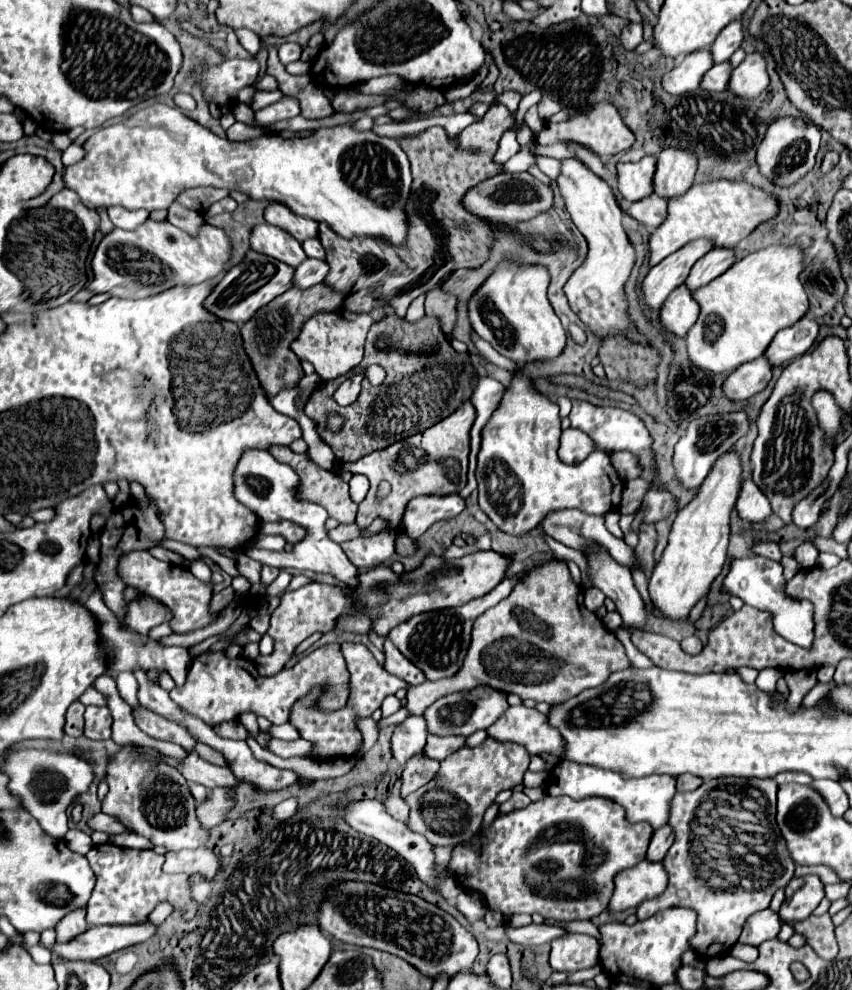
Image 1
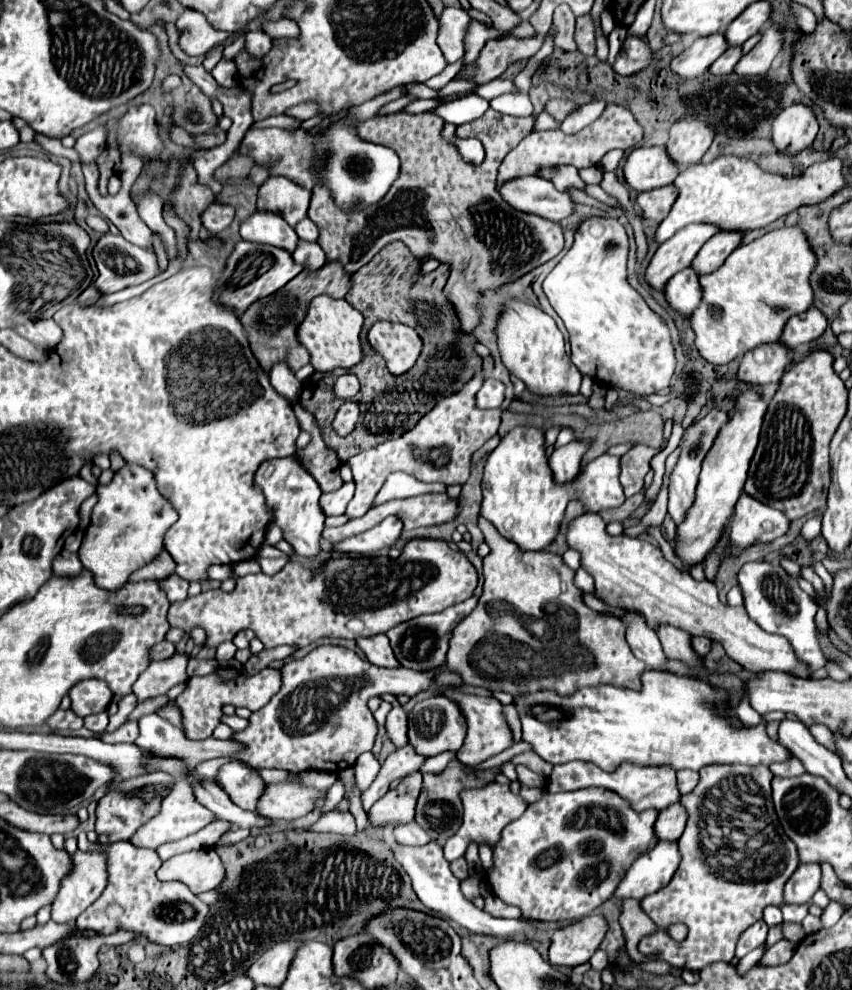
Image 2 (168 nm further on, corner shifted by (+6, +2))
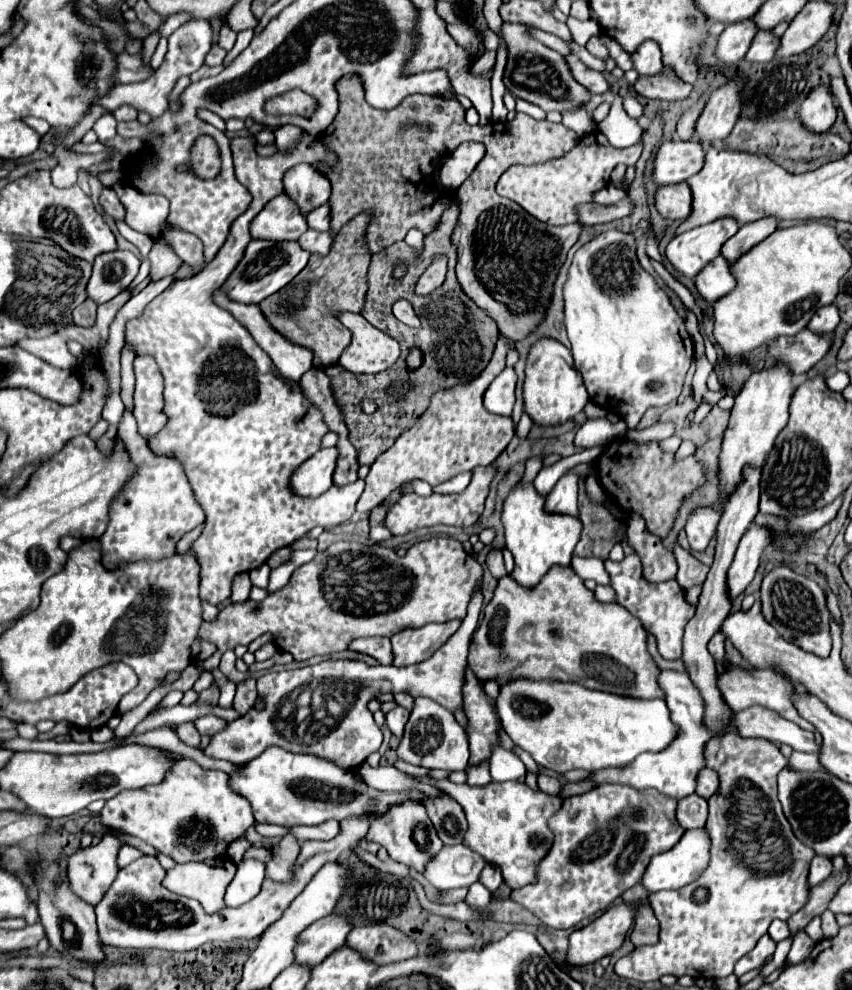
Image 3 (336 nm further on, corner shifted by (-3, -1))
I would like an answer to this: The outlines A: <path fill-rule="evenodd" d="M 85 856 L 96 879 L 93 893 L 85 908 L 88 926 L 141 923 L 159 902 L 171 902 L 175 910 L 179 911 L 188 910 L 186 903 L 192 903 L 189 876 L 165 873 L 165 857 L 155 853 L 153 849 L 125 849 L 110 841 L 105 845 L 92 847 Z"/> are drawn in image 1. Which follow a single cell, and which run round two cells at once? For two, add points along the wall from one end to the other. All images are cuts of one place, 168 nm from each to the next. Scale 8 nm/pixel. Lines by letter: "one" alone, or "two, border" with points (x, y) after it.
A: one

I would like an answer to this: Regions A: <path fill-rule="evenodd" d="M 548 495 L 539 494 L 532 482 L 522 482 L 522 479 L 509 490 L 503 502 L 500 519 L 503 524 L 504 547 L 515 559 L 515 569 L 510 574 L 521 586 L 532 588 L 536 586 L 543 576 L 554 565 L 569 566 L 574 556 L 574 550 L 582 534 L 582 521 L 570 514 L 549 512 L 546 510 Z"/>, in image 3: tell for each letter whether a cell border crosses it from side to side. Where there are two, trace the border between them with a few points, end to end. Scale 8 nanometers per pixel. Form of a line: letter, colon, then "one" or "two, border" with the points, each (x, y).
A: one

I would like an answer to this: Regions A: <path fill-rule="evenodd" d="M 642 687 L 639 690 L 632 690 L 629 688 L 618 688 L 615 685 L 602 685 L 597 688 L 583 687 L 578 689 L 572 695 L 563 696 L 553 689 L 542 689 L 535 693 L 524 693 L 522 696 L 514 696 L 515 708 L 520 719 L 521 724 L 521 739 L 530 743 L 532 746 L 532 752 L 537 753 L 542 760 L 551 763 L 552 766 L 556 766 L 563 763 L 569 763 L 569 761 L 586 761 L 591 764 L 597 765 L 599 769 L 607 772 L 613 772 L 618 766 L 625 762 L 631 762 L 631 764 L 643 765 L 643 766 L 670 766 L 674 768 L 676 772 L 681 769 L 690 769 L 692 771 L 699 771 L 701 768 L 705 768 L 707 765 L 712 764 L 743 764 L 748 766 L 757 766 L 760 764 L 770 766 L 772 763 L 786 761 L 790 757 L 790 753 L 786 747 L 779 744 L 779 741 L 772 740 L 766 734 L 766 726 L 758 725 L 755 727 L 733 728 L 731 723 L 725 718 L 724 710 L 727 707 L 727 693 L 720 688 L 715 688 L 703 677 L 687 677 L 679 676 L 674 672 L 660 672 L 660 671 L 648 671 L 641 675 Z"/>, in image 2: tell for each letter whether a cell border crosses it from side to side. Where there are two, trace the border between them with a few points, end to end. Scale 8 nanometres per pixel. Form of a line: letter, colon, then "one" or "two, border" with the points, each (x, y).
A: one

